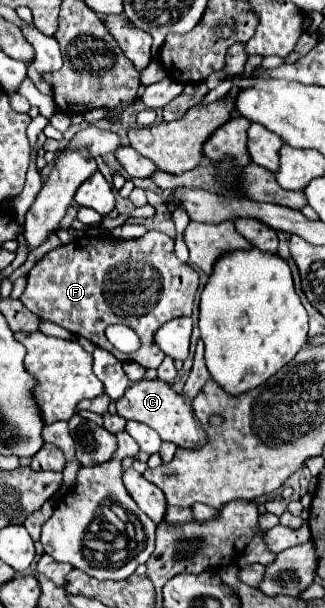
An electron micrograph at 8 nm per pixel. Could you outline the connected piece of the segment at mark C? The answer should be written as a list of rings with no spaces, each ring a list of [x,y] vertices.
[[[159,379],[155,381],[139,381],[127,393],[123,399],[117,401],[117,415],[129,421],[141,421],[155,429],[163,441],[171,441],[181,449],[199,449],[207,441],[207,433],[201,429],[201,423],[195,419],[191,401],[181,397],[169,383],[163,383]]]

